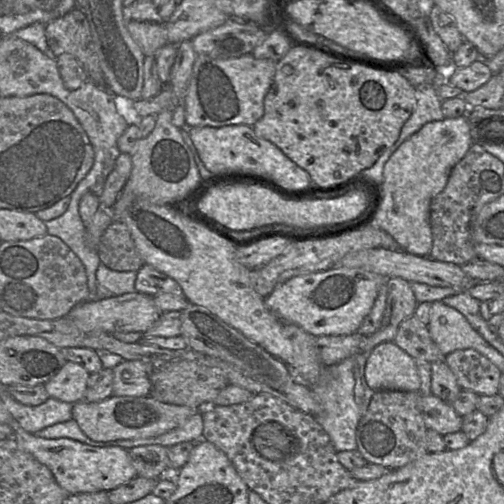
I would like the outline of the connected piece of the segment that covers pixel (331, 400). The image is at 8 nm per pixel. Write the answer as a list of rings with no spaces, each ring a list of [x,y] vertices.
[[[357,353],[337,364],[324,367],[321,373],[322,386],[312,390],[319,397],[321,405],[321,414],[315,417],[337,452],[357,450],[356,429],[375,392],[365,380],[368,354]]]

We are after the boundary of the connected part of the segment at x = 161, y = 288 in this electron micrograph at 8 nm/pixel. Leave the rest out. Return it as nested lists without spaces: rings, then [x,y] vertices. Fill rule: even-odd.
[[[144,264],[137,271],[135,290],[152,297],[166,293],[184,296],[182,288],[174,279],[149,264]]]

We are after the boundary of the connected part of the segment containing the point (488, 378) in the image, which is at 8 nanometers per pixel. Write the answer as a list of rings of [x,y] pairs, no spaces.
[[[474,349],[455,350],[443,360],[462,390],[480,396],[493,396],[499,391],[501,371]]]

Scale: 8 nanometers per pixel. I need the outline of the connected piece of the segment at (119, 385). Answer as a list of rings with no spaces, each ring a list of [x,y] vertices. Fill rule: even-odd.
[[[125,360],[113,368],[112,395],[123,397],[143,397],[150,395],[150,376],[154,365],[150,361]]]

